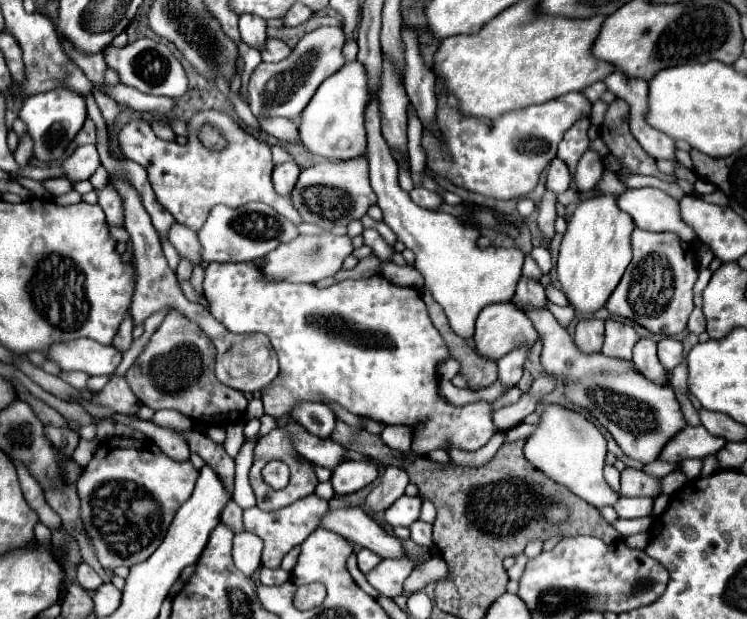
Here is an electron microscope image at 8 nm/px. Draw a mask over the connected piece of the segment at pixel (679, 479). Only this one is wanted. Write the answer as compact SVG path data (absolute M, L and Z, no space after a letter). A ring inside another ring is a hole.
M673 471L667 477L661 479L661 493L673 495L677 489L681 489L687 483L687 477L681 471Z

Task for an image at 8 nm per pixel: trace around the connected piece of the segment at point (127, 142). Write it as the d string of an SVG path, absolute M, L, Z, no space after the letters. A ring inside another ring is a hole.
M219 111L197 113L189 121L187 129L189 129L189 143L185 145L161 141L145 119L133 119L119 133L119 149L123 157L133 159L145 167L145 171L149 173L151 187L157 195L157 201L175 217L177 223L197 231L205 223L213 205L221 203L227 207L241 207L249 201L267 203L295 225L303 223L297 209L293 209L293 203L289 199L279 197L271 185L273 161L267 143L257 141L255 137L245 133L237 125L237 121ZM206 123L218 128L225 137L227 145L224 149L215 151L205 149L205 145L201 145L197 133L201 125Z

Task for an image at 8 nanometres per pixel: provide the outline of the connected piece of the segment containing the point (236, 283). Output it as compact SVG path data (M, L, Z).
M209 263L205 267L205 299L209 301L209 311L213 313L213 317L217 317L229 331L233 333L265 333L273 345L273 349L277 351L279 357L279 367L281 367L281 375L283 379L273 379L265 389L263 389L263 405L265 405L265 413L271 417L279 417L283 413L289 413L293 409L293 405L297 401L337 401L339 405L343 405L345 409L349 409L351 413L359 415L359 417L369 417L373 421L379 421L383 425L409 425L415 427L415 441L411 443L411 451L417 455L427 455L431 449L445 449L447 445L459 447L459 449L467 449L467 451L475 451L479 447L483 447L493 435L495 435L495 425L493 425L493 403L489 401L477 401L477 403L469 403L463 407L453 407L449 403L445 403L439 393L437 393L437 361L441 359L449 359L447 347L443 343L443 337L437 333L437 329L433 327L433 323L429 321L427 315L427 307L421 299L421 293L413 287L397 287L393 285L389 279L385 279L383 275L371 275L371 277L363 277L363 279L347 279L341 283L335 283L331 287L319 289L315 285L305 285L305 283L287 283L287 281L267 281L265 275L261 275L261 269L255 263Z

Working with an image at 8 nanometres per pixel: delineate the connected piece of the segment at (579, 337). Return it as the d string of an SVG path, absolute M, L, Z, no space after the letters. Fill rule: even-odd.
M581 317L575 327L575 343L585 353L599 351L603 343L603 321Z

